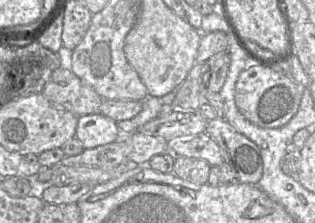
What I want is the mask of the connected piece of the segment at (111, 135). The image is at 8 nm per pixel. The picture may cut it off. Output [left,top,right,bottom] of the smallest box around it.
[75,113,121,149]

